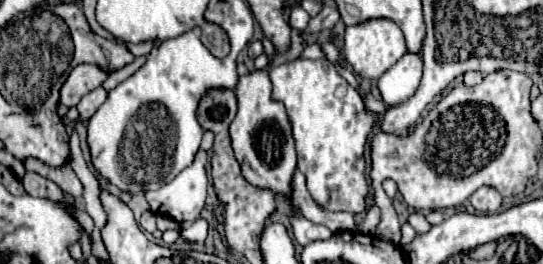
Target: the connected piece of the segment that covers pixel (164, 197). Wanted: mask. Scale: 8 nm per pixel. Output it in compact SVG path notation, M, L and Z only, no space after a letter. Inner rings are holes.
M198 151L190 167L178 173L178 177L166 183L158 191L146 191L152 213L166 215L178 223L192 223L198 219L206 201L206 151Z

